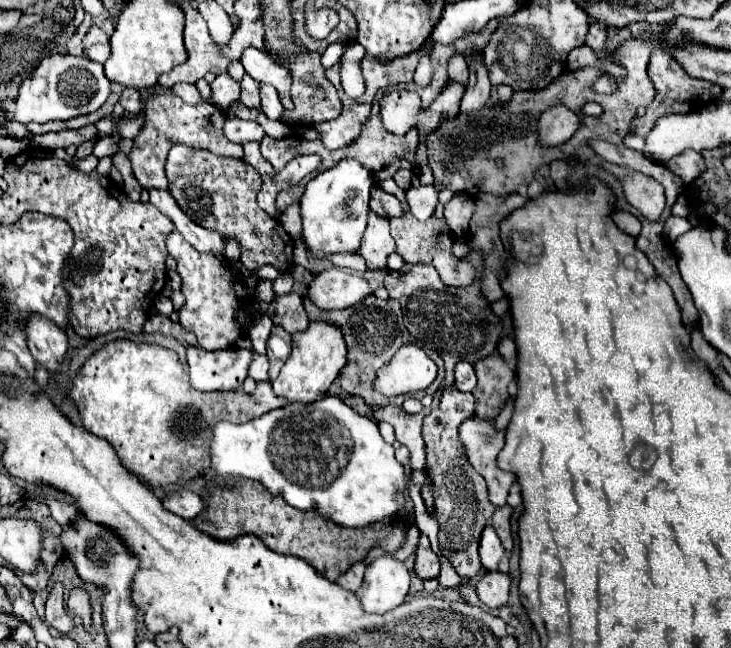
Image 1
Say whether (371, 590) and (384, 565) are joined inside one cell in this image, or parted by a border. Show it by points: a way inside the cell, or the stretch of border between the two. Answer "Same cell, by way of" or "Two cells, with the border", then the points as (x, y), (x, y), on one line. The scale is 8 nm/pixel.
Same cell, by way of (378, 588)

